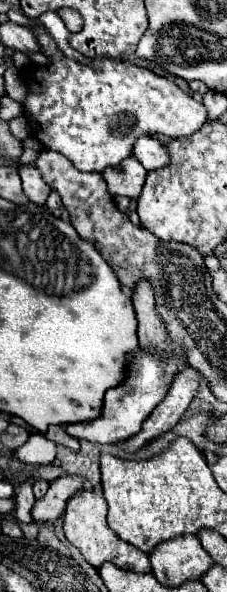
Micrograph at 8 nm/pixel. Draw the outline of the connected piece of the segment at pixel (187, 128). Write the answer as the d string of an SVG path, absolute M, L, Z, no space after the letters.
M36 30L34 34L36 34L44 54L52 60L52 64L45 65L43 68L43 66L30 63L28 72L38 71L39 68L42 68L42 73L36 73L36 76L24 76L28 95L22 102L22 106L26 108L26 114L30 118L32 130L38 136L38 140L46 148L62 152L78 170L104 172L110 166L118 166L124 158L128 158L132 154L132 144L138 136L148 136L148 134L156 134L156 132L164 134L168 138L190 136L190 134L198 132L202 128L202 124L208 122L206 106L196 102L192 96L184 94L174 82L160 78L146 68L138 68L124 60L96 58L94 66L84 66L74 60L66 60L60 56L56 44L44 30Z

